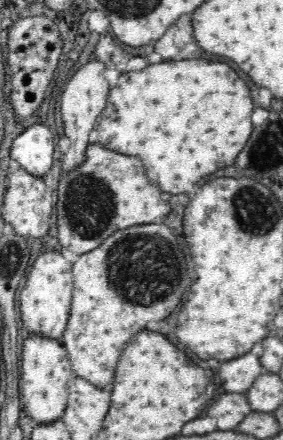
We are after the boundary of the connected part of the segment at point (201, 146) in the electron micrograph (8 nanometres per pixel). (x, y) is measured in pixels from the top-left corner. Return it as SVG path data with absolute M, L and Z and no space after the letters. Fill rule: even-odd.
M203 59L165 61L161 65L149 65L141 71L125 75L121 75L123 79L119 77L119 83L109 91L105 109L98 117L99 125L95 133L103 147L139 157L145 165L149 181L171 195L189 193L199 181L203 181L203 177L235 163L235 157L243 151L253 131L253 99L247 83L227 63ZM125 75L131 75L127 77L131 83L129 87L125 87Z

